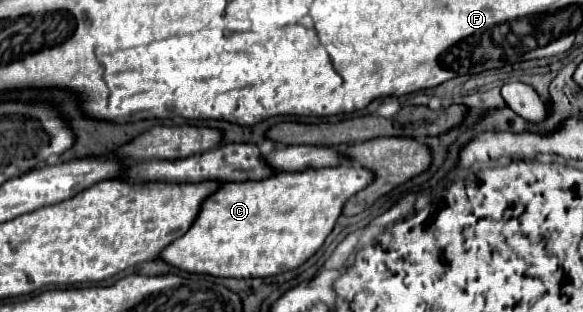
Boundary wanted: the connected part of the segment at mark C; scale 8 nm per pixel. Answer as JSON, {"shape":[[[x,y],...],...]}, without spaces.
{"shape":[[[340,163],[336,167],[324,167],[314,171],[296,171],[286,175],[272,175],[260,181],[242,181],[242,183],[222,183],[214,195],[210,195],[188,229],[186,235],[176,239],[172,245],[160,251],[158,259],[164,263],[200,275],[214,277],[234,277],[234,279],[254,279],[254,277],[272,277],[300,267],[308,257],[312,257],[332,231],[336,219],[342,213],[342,207],[350,195],[358,193],[372,175],[364,167],[354,167]]]}

